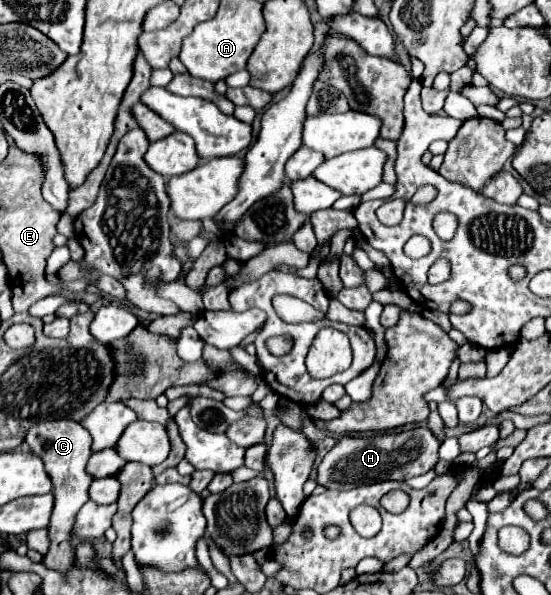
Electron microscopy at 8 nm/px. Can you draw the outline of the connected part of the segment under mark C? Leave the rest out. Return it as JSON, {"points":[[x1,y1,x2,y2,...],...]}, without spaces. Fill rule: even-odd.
{"points":[[53,419,31,427,25,441,29,449,45,461,47,475,51,477,55,487,53,489,55,507,49,523,51,547,49,553,45,555,45,567,63,573,69,571,73,565,73,551,69,541,71,541,71,527,75,523,75,515,89,501,89,485,93,481,91,475,87,475,87,459,91,457,91,435,81,423,73,419]]}

